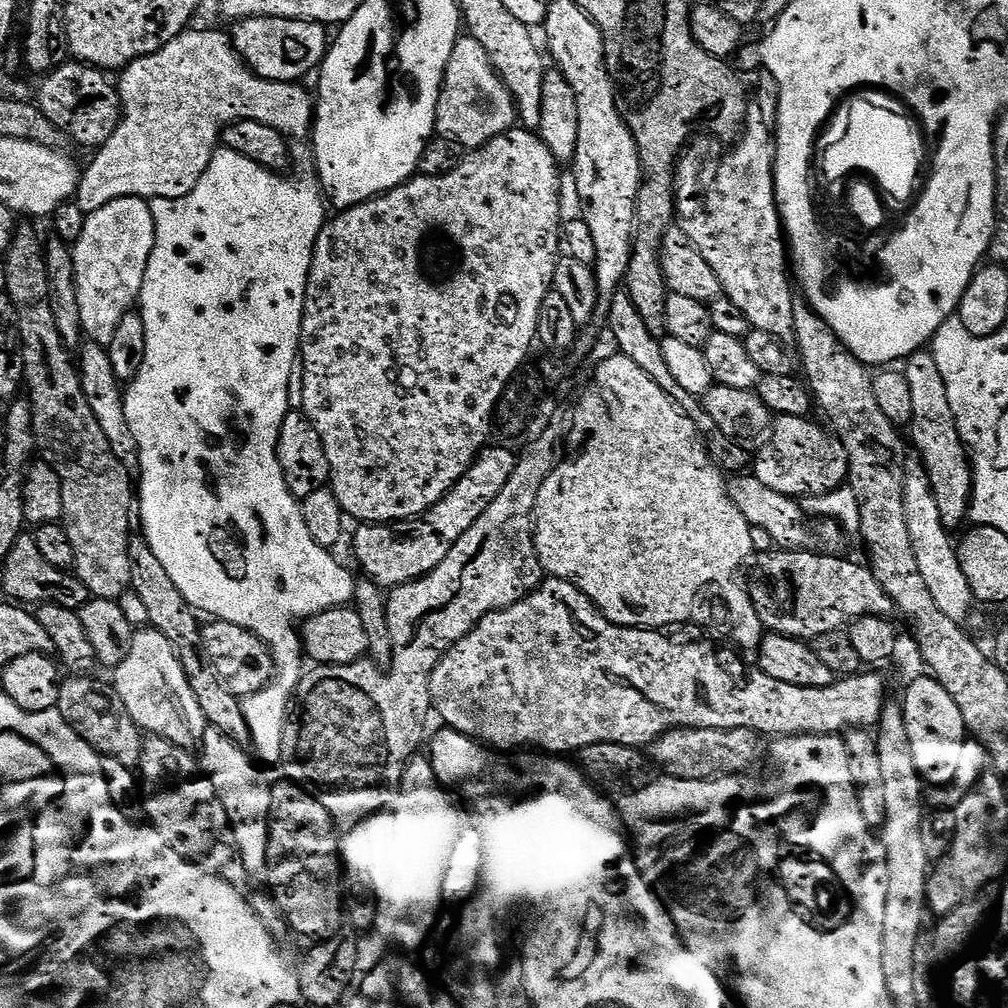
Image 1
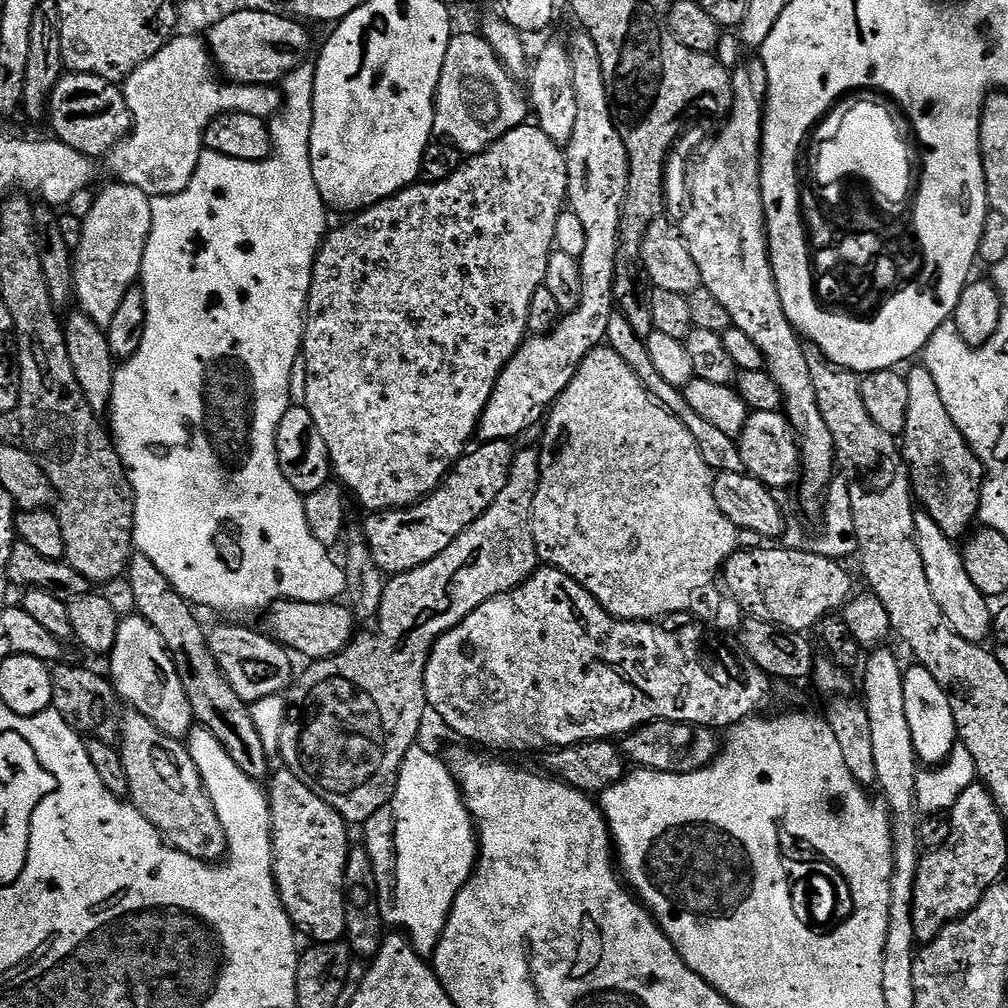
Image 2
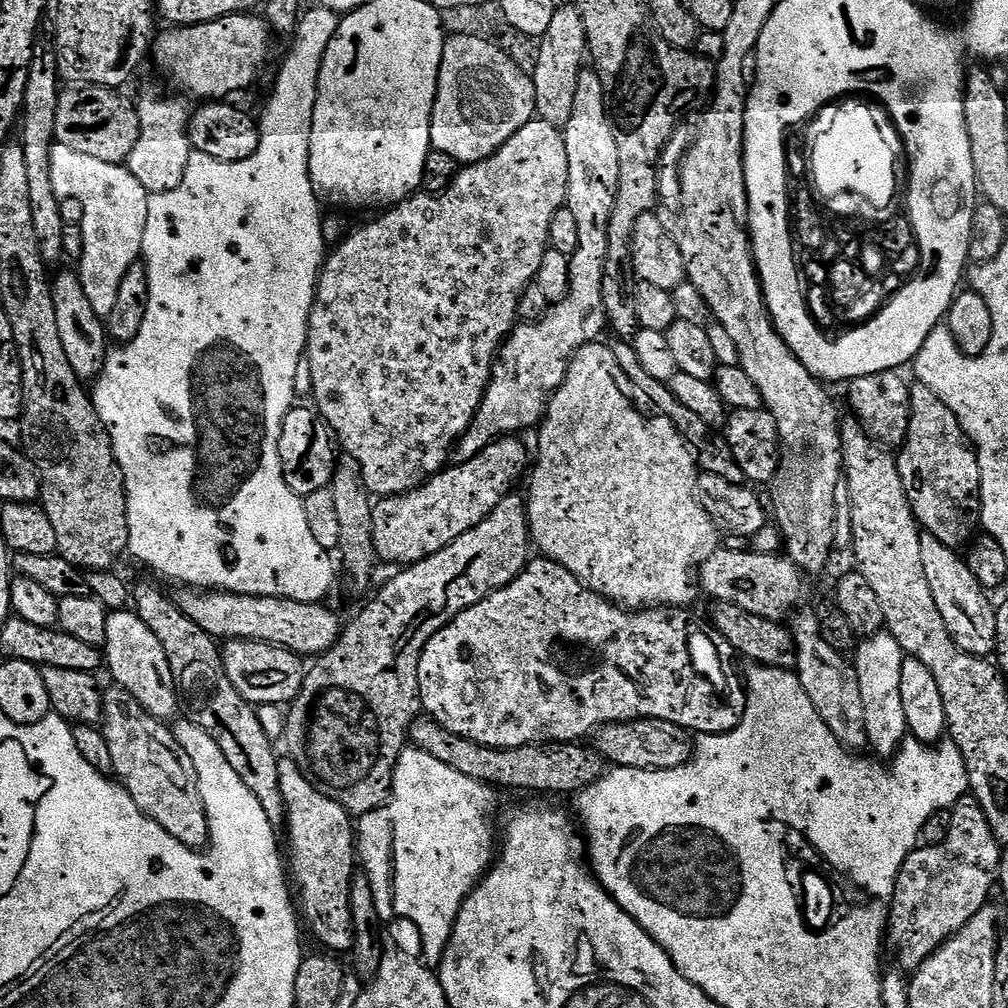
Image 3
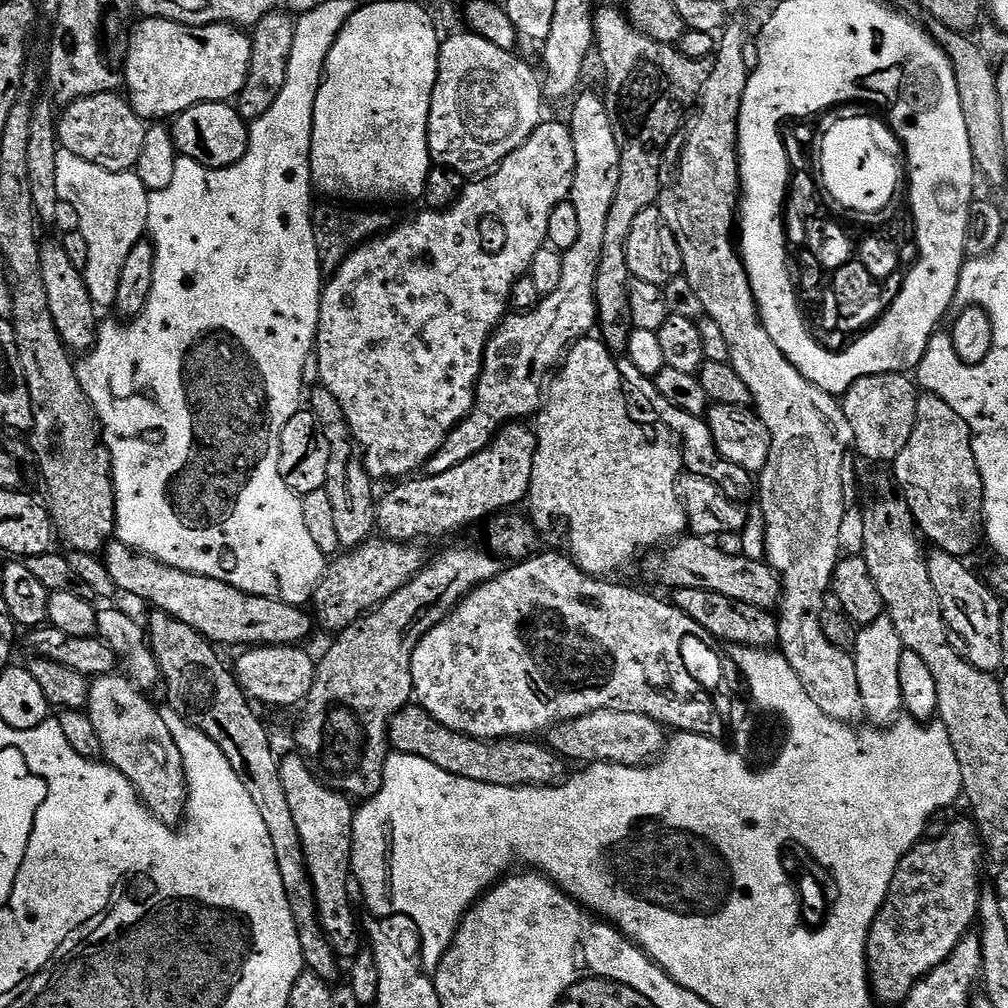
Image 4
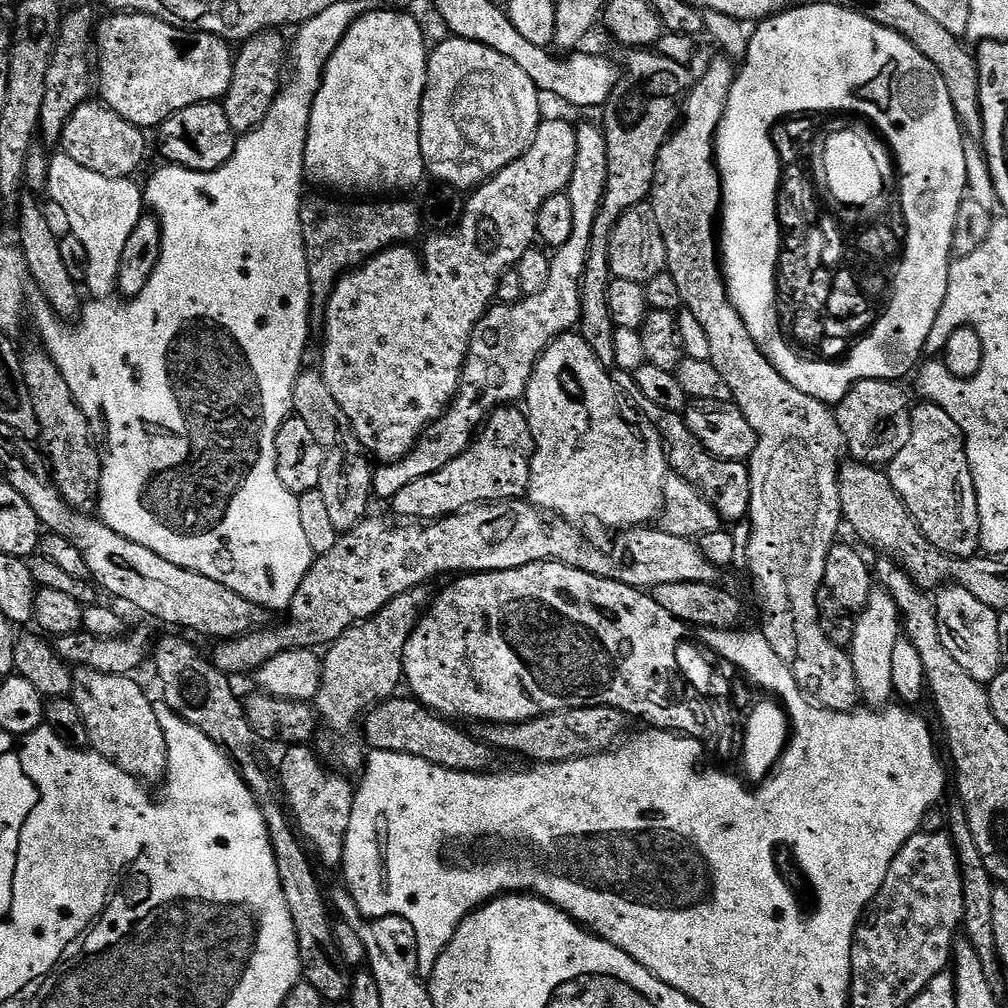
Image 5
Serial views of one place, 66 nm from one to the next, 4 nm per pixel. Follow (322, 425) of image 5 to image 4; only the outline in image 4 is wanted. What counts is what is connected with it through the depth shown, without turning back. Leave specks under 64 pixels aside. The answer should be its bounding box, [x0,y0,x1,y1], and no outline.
[310,386,374,550]

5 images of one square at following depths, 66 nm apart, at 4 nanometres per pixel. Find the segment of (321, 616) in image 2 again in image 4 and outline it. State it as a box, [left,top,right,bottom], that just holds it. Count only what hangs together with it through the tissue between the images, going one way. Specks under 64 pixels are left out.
[102,542,314,646]

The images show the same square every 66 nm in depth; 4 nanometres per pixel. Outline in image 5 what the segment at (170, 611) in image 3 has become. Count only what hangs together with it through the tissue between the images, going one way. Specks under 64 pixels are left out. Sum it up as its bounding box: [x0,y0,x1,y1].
[154,635,353,1005]

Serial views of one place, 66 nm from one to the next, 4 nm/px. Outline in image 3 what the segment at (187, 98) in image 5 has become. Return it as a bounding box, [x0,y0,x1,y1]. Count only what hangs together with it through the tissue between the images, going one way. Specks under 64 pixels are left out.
[154,14,270,102]

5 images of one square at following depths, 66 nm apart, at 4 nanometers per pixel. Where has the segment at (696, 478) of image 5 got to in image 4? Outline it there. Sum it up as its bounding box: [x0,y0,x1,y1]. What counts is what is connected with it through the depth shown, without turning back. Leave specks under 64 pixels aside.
[644,394,754,501]

